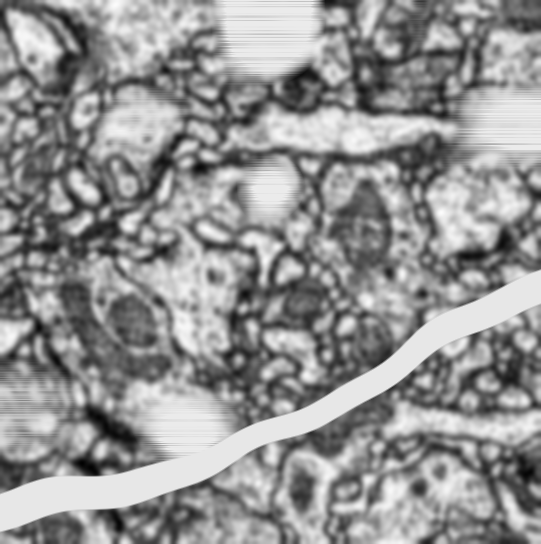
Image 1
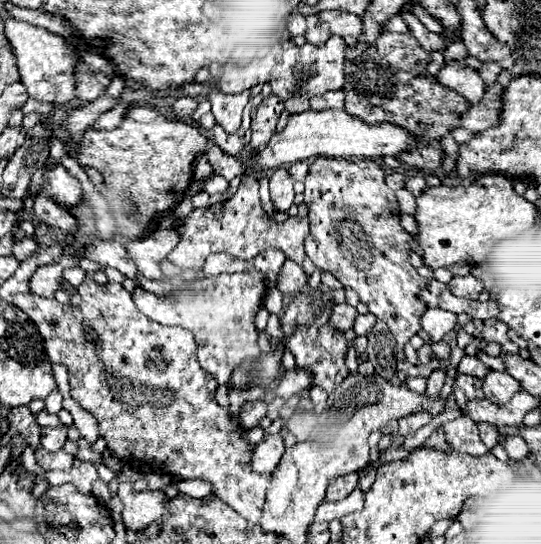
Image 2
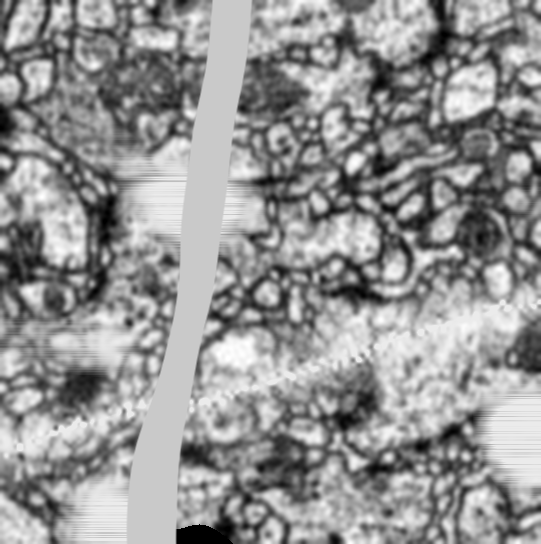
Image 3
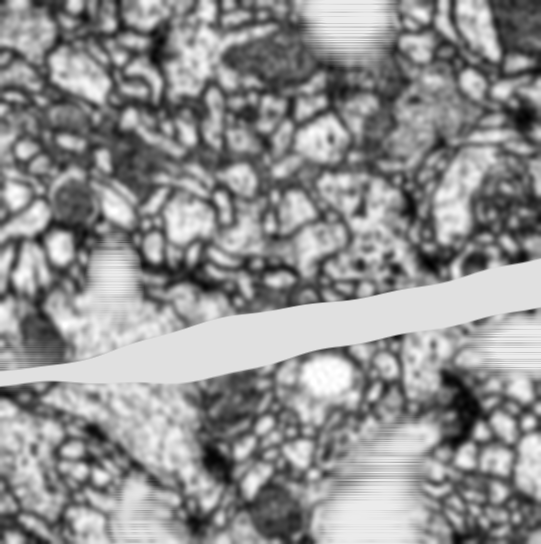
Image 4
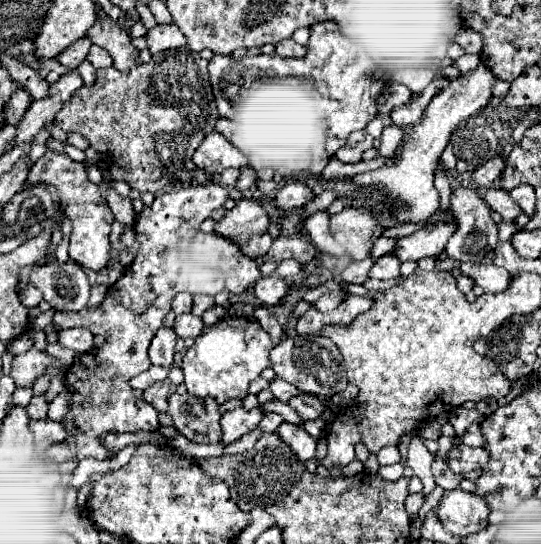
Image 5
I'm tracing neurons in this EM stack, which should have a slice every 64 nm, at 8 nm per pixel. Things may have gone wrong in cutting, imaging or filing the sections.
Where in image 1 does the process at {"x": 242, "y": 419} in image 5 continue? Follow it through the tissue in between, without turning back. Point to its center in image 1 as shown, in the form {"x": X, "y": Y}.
{"x": 283, "y": 408}

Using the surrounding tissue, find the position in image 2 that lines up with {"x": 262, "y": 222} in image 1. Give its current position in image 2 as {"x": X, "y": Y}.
{"x": 267, "y": 242}

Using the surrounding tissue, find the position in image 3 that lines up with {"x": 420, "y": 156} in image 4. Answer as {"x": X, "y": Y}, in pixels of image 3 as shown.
{"x": 95, "y": 170}

